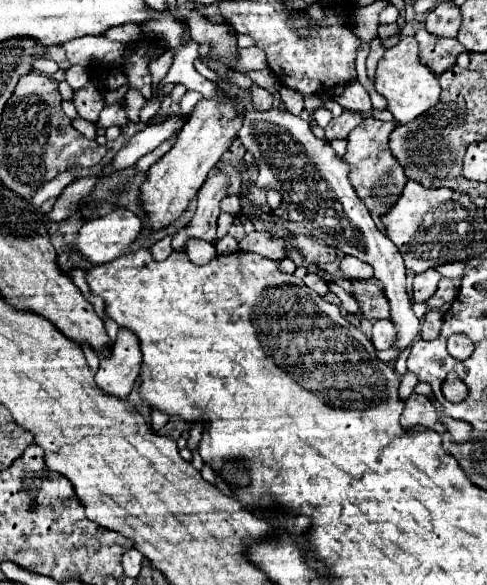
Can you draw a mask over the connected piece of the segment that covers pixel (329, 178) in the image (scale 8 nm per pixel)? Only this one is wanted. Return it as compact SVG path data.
M219 83L219 89L227 95L237 99L237 105L245 109L247 123L239 129L239 139L247 151L253 153L259 179L255 185L259 189L275 189L283 197L283 205L289 211L289 221L293 223L311 223L317 229L309 229L311 237L327 243L329 247L339 249L341 253L355 255L361 261L373 265L375 277L385 285L383 291L391 303L391 321L397 325L397 341L395 345L405 349L413 343L413 339L421 331L421 321L415 317L407 291L405 291L405 265L397 245L389 237L385 237L377 225L373 223L367 207L357 197L355 189L349 183L349 167L343 159L337 159L329 141L317 139L307 127L307 121L295 117L291 113L283 113L277 107L269 111L257 111L249 99L249 93L229 85Z

